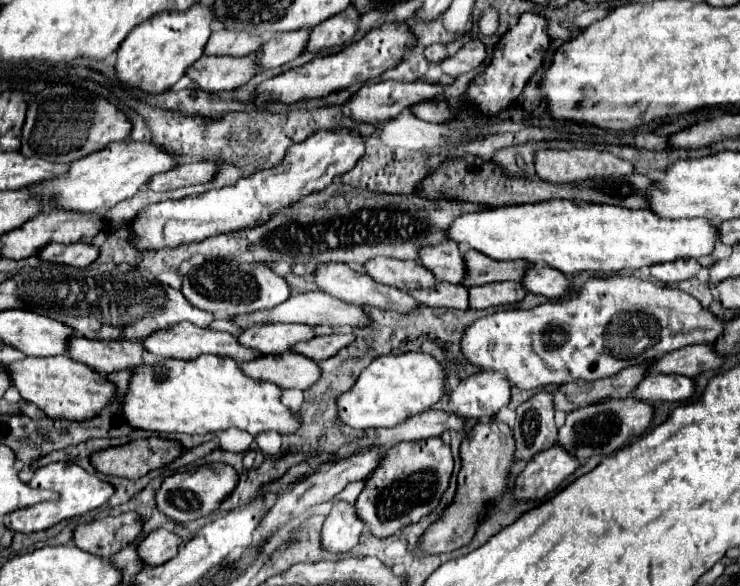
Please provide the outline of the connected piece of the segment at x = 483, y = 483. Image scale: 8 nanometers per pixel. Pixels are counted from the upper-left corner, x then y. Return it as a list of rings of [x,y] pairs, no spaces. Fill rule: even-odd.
[[[478,422],[462,440],[460,444],[460,458],[462,468],[458,474],[458,490],[454,496],[454,502],[444,508],[442,516],[424,532],[420,552],[424,554],[442,554],[458,550],[476,534],[476,526],[480,522],[480,516],[484,516],[488,500],[494,496],[500,496],[506,490],[506,478],[510,464],[514,460],[514,438],[512,430],[504,422]]]

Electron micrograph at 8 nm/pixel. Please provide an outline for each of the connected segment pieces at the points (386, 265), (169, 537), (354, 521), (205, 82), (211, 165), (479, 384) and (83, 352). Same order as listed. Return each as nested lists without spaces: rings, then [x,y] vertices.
[[[372,258],[368,264],[364,264],[364,272],[386,286],[392,284],[406,284],[408,288],[402,290],[414,290],[414,288],[432,288],[436,284],[436,278],[432,272],[428,272],[424,266],[420,266],[414,260],[394,260],[394,258]]]
[[[158,528],[158,530],[152,530],[142,542],[138,542],[136,554],[140,562],[146,566],[160,566],[178,552],[180,542],[182,540],[174,532]]]
[[[334,502],[322,528],[322,546],[332,552],[348,552],[358,544],[362,526],[354,504]]]
[[[202,56],[192,68],[188,68],[188,76],[200,86],[204,92],[222,92],[236,90],[246,84],[258,72],[262,72],[260,64],[254,64],[254,56],[232,58],[232,56]]]
[[[208,160],[208,162],[188,162],[188,164],[180,164],[174,170],[166,172],[166,174],[156,174],[152,176],[152,180],[148,182],[150,190],[156,192],[164,192],[164,190],[176,190],[182,186],[194,186],[194,184],[204,184],[210,182],[216,174],[216,162]]]
[[[478,372],[468,376],[466,380],[460,380],[458,386],[454,386],[450,390],[450,406],[452,406],[452,414],[462,416],[462,418],[492,418],[502,406],[508,406],[510,402],[510,386],[508,380],[504,378],[504,374],[500,372]]]
[[[74,334],[68,342],[68,356],[94,368],[100,374],[110,374],[114,370],[138,368],[142,364],[144,348],[138,340],[90,340]]]

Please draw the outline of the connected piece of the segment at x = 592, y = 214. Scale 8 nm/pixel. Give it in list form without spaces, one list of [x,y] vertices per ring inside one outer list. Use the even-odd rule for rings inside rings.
[[[546,200],[462,214],[452,222],[446,236],[456,244],[470,244],[470,248],[492,260],[542,262],[562,274],[576,274],[582,270],[618,272],[678,258],[708,256],[720,234],[705,218],[658,218],[650,210],[628,210],[576,200]]]

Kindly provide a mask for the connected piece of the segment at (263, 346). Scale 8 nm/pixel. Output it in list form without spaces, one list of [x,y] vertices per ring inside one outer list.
[[[262,324],[244,330],[238,342],[246,348],[258,350],[262,356],[280,354],[292,348],[292,344],[310,340],[314,330],[306,324]]]

